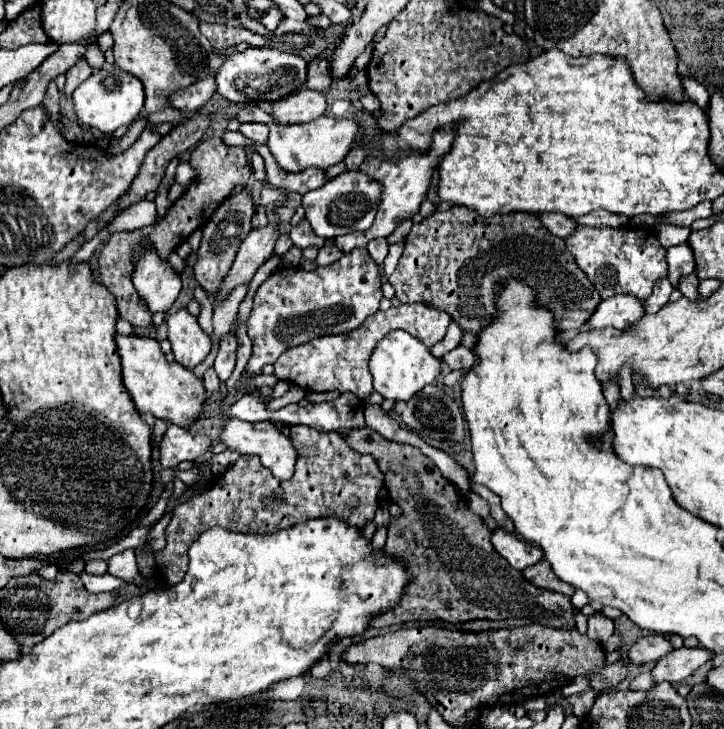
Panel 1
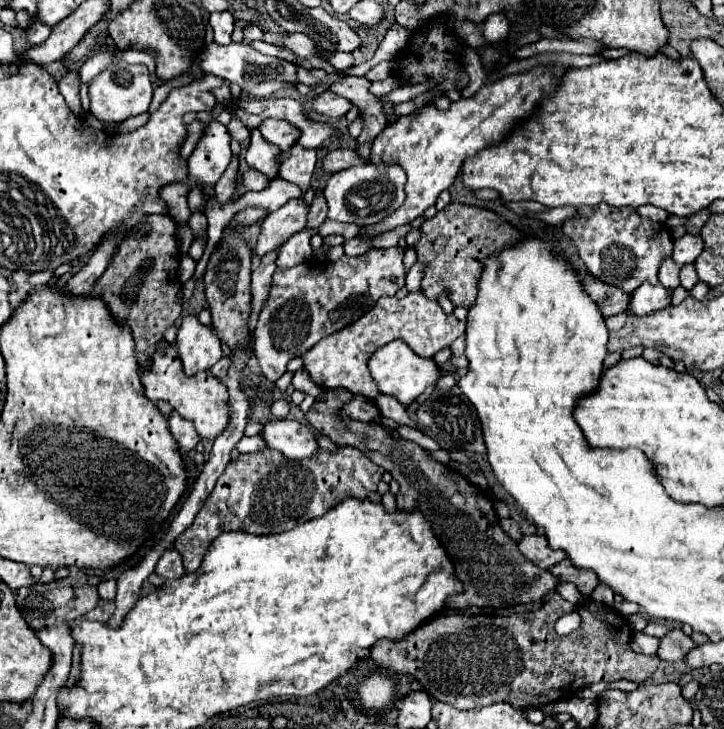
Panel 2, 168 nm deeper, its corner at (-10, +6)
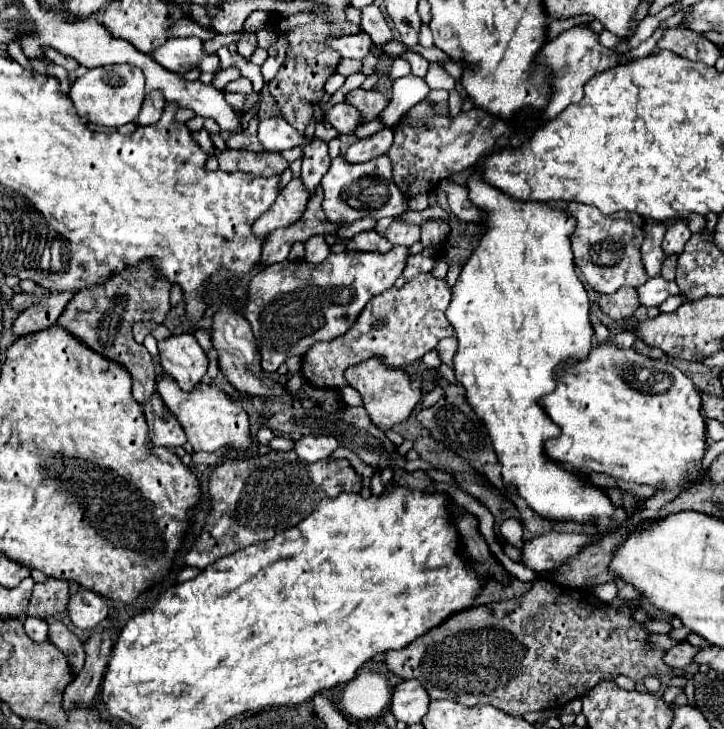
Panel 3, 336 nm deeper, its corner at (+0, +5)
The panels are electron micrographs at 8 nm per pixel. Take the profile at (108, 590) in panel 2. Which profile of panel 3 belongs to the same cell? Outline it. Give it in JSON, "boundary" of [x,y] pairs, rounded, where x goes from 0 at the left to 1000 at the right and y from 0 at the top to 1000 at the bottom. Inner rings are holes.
{"boundary":[[[120,808],[98,816],[93,835],[95,835],[98,855],[109,863],[128,863],[151,844],[151,835],[145,833],[145,822]]]}

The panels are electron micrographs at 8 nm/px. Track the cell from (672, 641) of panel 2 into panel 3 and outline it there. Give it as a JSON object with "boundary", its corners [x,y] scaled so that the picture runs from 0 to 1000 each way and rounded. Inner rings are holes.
{"boundary":[[[943,879],[919,896],[919,909],[927,912],[930,918],[946,918],[952,909],[957,909],[957,901],[963,898],[963,893],[965,888],[957,888],[949,879]]]}

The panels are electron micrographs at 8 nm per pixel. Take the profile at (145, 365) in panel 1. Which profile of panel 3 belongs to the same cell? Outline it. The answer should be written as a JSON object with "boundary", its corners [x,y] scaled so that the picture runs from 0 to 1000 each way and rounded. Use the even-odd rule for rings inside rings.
{"boundary":[[[225,514],[225,520],[217,523],[217,539],[228,550],[228,556],[236,561],[236,567],[247,575],[267,619],[294,621],[294,619],[302,619],[305,613],[338,619],[344,613],[344,608],[347,608],[344,572],[341,572],[338,561],[333,556],[322,553],[302,531],[275,525],[264,539],[256,539],[244,531],[244,525],[239,525],[239,520]]]}

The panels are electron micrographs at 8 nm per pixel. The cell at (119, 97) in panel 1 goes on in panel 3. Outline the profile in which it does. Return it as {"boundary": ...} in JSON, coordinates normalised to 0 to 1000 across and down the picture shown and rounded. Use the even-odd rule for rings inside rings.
{"boundary":[[[145,89],[123,95],[98,117],[95,136],[101,139],[106,155],[112,160],[120,158],[126,169],[142,174],[167,174],[186,166],[192,158],[195,141],[200,136],[200,106],[189,92],[178,89]]]}

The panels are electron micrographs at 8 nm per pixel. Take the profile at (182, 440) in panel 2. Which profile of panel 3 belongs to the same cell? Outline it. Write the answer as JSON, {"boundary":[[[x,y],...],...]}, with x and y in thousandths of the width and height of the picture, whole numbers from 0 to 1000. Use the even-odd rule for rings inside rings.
{"boundary":[[[211,539],[211,545],[195,558],[206,583],[206,602],[214,613],[239,616],[258,605],[253,586],[244,580],[242,569],[228,558],[222,545],[217,545],[217,539]]]}

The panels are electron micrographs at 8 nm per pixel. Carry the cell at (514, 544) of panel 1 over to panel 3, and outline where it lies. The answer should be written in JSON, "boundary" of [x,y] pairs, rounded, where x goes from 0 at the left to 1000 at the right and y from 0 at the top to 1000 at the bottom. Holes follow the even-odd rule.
{"boundary":[[[750,731],[722,748],[722,775],[739,786],[772,781],[816,742],[819,737],[805,731]]]}

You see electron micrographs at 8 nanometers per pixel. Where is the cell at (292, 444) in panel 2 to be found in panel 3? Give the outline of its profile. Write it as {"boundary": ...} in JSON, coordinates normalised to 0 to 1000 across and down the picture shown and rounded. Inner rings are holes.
{"boundary":[[[421,597],[416,602],[407,605],[407,621],[424,632],[424,635],[435,635],[443,630],[452,630],[465,613],[471,613],[465,608],[465,602],[460,599],[438,599],[438,597]]]}

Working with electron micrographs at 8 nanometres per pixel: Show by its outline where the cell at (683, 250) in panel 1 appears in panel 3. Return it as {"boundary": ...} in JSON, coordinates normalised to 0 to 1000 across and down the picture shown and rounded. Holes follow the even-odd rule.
{"boundary":[[[932,303],[930,309],[924,309],[916,328],[919,350],[930,350],[930,347],[938,350],[943,344],[946,333],[952,331],[952,325],[954,325],[954,317],[946,303]]]}

